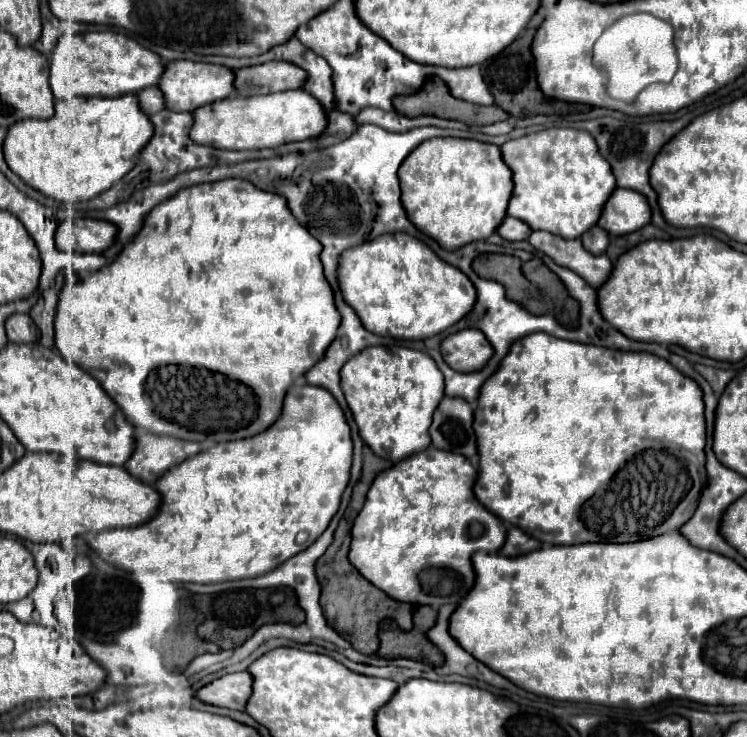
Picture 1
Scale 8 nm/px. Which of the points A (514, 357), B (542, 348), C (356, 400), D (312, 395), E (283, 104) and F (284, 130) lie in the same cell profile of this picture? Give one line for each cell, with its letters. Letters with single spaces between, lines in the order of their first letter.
A B
C
D
E F

